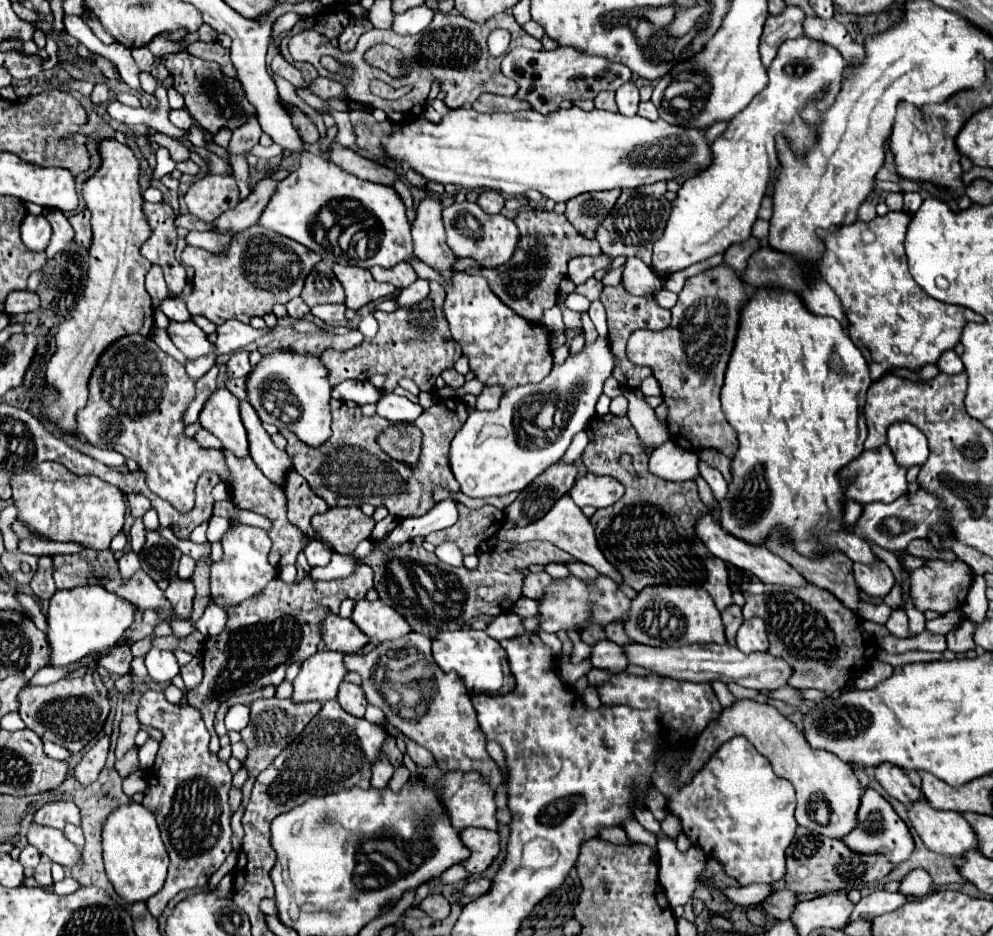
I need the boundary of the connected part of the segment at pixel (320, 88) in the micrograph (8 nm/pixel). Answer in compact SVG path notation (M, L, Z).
M318 77L316 81L312 81L312 83L310 83L310 91L312 91L316 97L324 99L324 101L334 99L334 97L336 97L336 99L342 99L342 101L348 101L344 85L342 85L340 81L334 81L334 79Z

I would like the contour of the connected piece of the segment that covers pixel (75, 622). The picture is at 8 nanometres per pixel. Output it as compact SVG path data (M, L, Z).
M84 585L56 591L50 599L46 631L52 649L52 665L64 667L86 657L92 651L112 647L132 625L136 611L138 607L134 607L126 599L120 599L114 593L108 593L102 585Z

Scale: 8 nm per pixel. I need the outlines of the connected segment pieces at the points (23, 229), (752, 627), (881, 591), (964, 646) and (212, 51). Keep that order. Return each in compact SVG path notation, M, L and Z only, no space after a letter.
M28 213L20 225L20 235L22 235L22 241L28 249L32 251L44 251L50 243L50 235L52 235L52 229L50 229L50 223L46 221L44 215L32 215Z
M758 617L744 621L736 635L736 645L742 653L768 651L768 637L766 637L766 629L764 629L764 621Z
M876 561L874 565L854 563L854 577L860 589L872 597L884 597L896 583L894 573L884 561Z
M965 620L960 623L956 629L952 629L952 631L948 633L949 650L953 651L954 653L965 653L969 650L975 650L976 645L973 640L974 633L971 631L972 629L970 629L970 624L970 621Z
M204 41L192 43L188 47L188 53L192 53L194 57L200 57L200 59L206 59L206 61L216 61L228 77L236 77L236 69L230 61L230 49L224 49L218 41L214 41L214 43L204 43Z

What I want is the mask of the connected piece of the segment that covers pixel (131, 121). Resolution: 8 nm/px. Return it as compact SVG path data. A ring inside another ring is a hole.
M160 83L156 88L157 92L157 107L126 107L122 105L120 101L112 101L108 103L108 115L120 123L126 123L126 125L144 125L148 129L154 129L158 133L164 133L164 135L170 135L170 137L182 137L182 129L174 127L170 123L169 111L170 106L168 102L166 87Z

